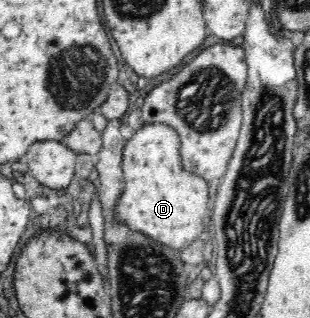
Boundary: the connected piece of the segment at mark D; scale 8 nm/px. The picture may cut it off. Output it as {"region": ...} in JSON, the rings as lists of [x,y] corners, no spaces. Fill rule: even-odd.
{"region":[[[145,123],[124,145],[121,168],[124,188],[114,205],[114,219],[175,250],[183,249],[205,231],[209,191],[202,177],[183,169],[180,135],[169,125]]]}

